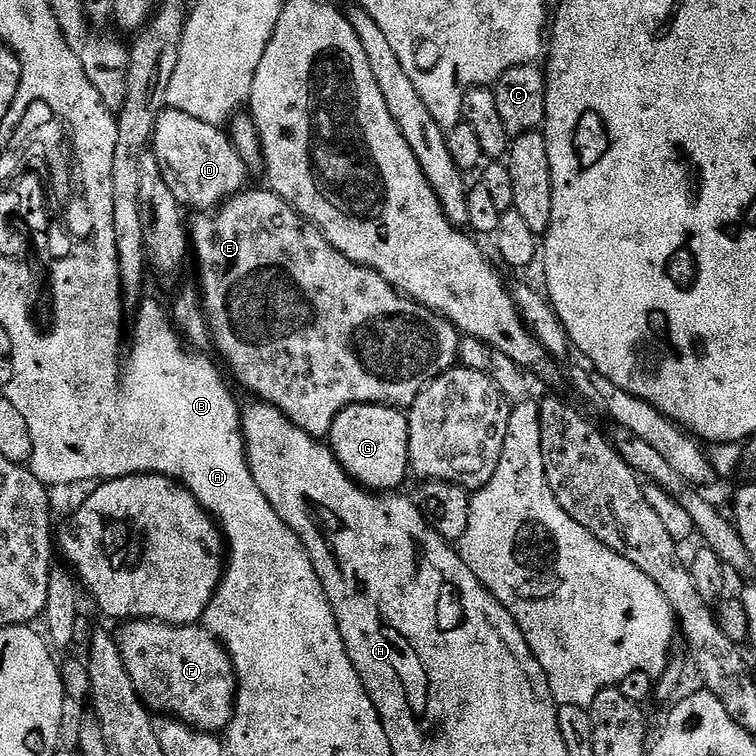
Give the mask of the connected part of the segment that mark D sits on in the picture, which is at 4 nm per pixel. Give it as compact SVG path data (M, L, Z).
M164 108L161 116L155 117L152 128L150 152L154 155L160 168L162 184L176 199L177 205L185 208L200 208L196 210L211 210L225 198L235 196L245 187L244 164L238 153L232 149L232 144L220 133L221 129L214 124L198 122L198 118L190 118L190 114L182 114L182 110Z

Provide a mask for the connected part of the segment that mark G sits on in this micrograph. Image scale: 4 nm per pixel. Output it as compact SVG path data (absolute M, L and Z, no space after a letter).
M351 404L331 417L327 447L345 475L369 490L383 489L380 487L391 478L396 468L398 428L392 425L392 410L386 404Z

